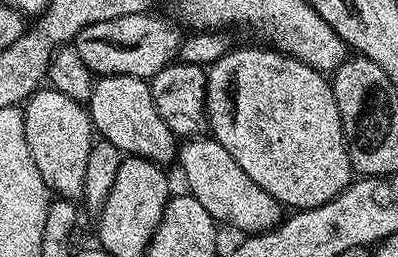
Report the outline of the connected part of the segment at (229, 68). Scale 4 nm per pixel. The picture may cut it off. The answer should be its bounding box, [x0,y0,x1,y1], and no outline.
[207,47,354,211]

